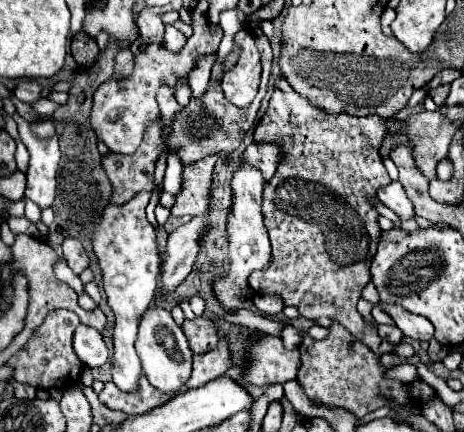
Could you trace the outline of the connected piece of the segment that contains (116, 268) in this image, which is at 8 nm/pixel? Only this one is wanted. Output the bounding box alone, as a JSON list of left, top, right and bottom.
[92,191,162,391]

